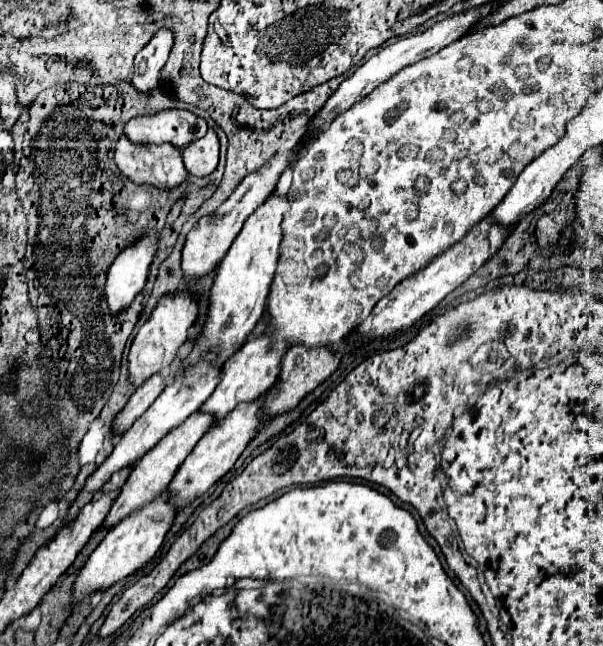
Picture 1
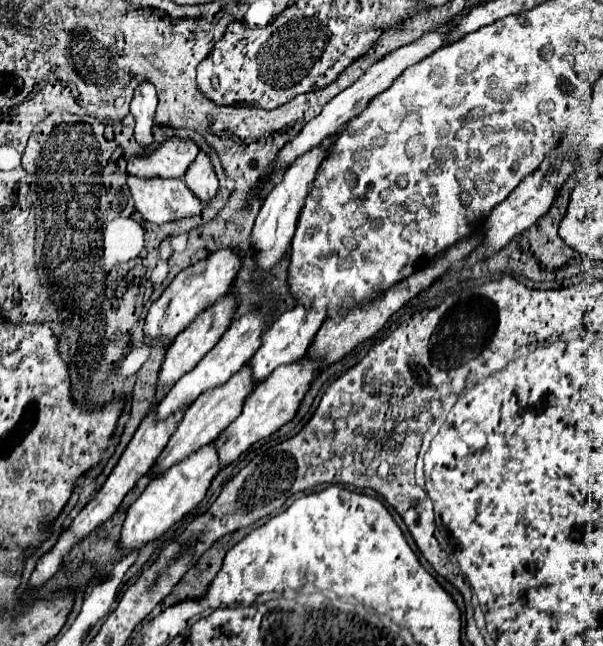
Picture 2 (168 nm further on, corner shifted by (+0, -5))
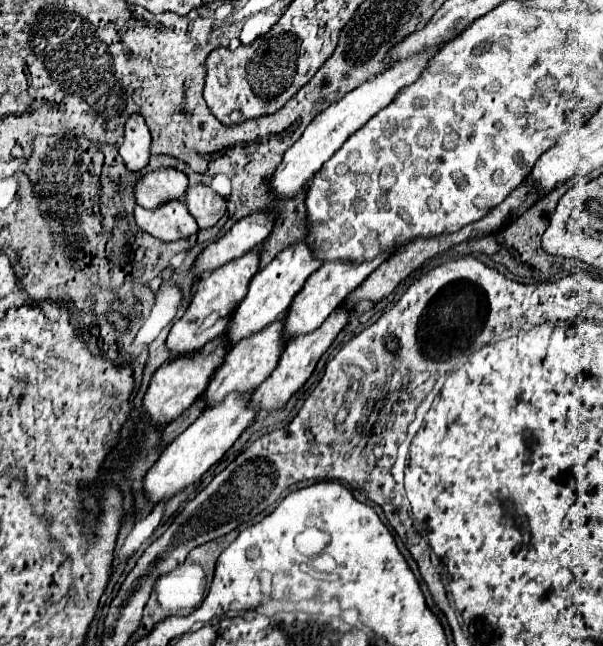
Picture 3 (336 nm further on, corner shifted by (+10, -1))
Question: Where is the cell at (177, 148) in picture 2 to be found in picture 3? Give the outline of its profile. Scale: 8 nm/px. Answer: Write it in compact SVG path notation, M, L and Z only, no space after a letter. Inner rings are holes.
M176 169L144 173L136 185L136 201L144 209L156 209L168 201L184 201L188 177Z

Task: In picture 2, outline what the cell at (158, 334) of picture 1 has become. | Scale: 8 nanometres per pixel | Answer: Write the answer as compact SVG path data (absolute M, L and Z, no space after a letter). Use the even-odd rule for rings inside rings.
M220 249L212 253L208 259L180 271L180 275L176 275L176 279L152 303L144 323L144 337L158 339L170 345L188 327L188 323L192 323L200 313L204 313L204 309L212 307L212 303L216 303L222 295L228 293L230 283L238 269L240 269L240 261L236 253L232 253L232 249Z

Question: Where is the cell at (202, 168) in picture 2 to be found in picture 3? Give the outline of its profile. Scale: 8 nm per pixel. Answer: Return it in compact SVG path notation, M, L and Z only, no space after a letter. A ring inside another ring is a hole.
M196 185L186 191L186 207L200 229L214 227L226 213L226 199L214 193L208 185Z

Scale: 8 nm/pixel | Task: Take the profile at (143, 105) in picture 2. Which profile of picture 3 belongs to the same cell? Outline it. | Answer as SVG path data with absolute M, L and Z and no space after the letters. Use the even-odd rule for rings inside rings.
M132 115L126 123L124 143L118 149L130 171L142 171L150 161L150 131L140 115Z

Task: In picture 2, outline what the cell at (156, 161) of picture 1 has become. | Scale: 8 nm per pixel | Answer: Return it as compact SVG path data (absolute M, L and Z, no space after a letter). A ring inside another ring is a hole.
M128 175L128 187L136 209L146 221L156 225L192 217L202 211L200 199L196 199L196 195L186 187L182 179L142 179Z

